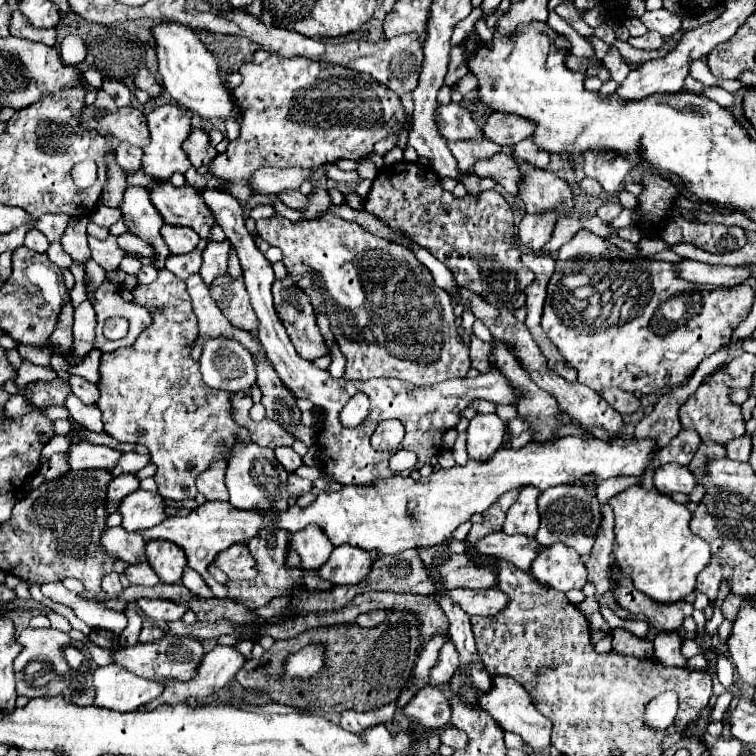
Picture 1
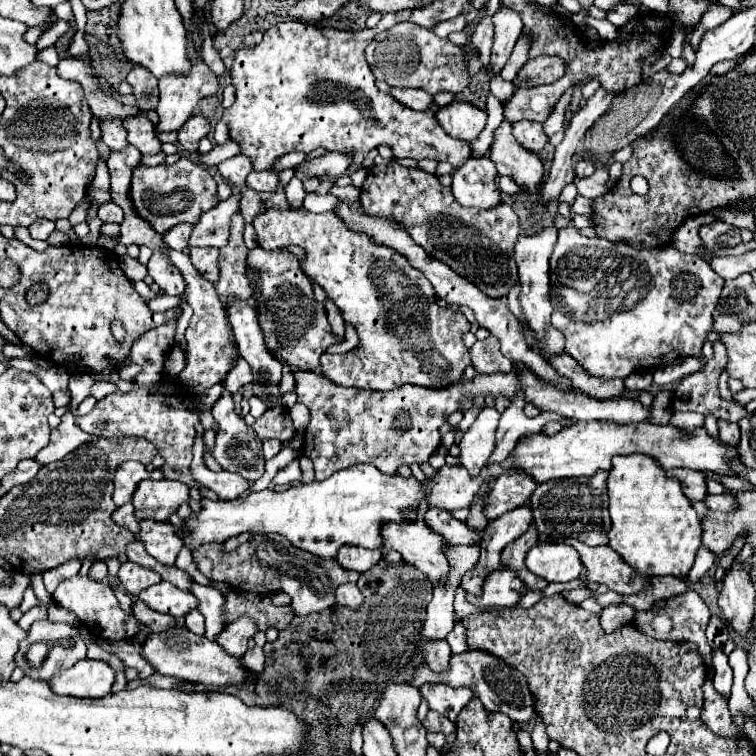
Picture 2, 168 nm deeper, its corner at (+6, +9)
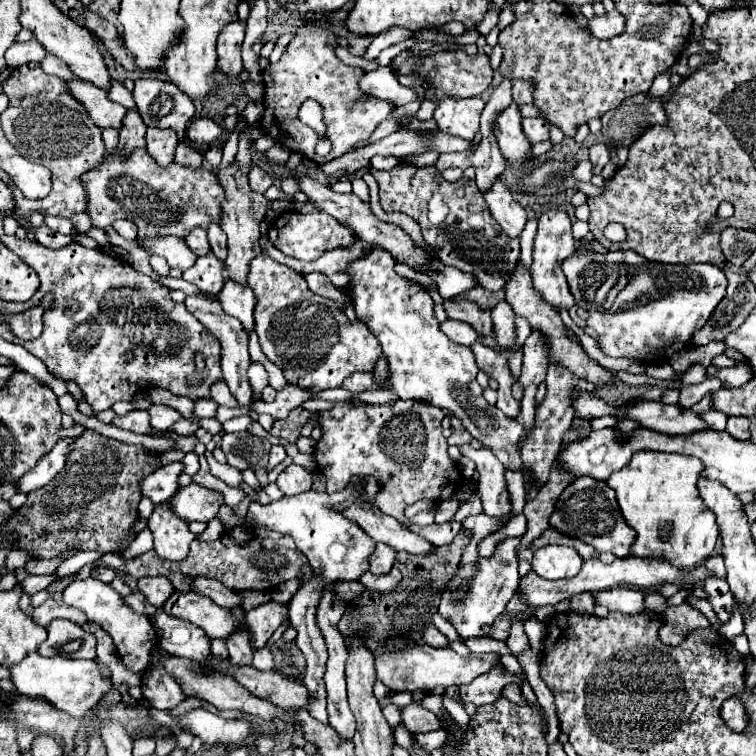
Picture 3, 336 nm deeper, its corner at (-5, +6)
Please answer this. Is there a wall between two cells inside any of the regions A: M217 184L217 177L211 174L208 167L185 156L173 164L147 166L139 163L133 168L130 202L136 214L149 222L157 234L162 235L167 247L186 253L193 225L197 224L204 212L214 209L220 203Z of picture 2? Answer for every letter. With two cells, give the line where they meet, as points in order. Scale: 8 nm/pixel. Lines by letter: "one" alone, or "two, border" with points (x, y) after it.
A: two, border (192, 225), (187, 222), (179, 222), (161, 234)

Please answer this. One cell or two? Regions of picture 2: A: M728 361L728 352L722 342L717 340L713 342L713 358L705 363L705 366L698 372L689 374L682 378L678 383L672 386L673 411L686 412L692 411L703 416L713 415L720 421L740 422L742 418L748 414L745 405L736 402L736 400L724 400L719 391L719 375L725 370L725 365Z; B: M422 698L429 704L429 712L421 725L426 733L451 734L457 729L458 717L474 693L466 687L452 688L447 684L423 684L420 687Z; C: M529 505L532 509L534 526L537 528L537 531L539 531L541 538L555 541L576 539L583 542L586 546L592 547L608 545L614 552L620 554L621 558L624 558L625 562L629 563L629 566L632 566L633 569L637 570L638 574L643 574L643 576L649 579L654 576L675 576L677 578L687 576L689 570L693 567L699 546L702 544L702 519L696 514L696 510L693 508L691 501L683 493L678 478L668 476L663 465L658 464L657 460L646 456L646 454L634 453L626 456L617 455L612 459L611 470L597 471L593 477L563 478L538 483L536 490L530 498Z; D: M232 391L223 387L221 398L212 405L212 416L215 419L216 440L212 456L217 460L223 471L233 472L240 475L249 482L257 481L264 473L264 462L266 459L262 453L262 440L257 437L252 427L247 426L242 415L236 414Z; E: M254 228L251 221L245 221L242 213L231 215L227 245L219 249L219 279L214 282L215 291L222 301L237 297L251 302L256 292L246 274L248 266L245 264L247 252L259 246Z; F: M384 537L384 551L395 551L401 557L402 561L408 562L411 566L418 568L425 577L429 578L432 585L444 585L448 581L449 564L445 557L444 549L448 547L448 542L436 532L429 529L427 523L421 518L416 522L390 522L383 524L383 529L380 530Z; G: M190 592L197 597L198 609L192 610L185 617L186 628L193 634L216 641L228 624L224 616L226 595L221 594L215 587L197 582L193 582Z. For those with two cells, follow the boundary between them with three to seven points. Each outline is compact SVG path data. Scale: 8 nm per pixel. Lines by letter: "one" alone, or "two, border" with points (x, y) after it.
A: one
B: two, border (429, 709), (434, 709), (456, 725)
C: two, border (608, 471), (606, 490), (608, 512), (611, 520), (611, 526), (607, 534), (608, 544)
D: one
E: two, border (247, 221), (242, 230), (242, 241), (248, 250)
F: one
G: two, border (198, 609), (205, 626), (204, 635)

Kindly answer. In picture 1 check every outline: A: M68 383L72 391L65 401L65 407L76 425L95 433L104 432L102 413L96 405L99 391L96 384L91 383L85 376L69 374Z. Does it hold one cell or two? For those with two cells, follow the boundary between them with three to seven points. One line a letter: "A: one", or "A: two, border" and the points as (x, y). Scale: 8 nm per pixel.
A: two, border (72, 391), (85, 403), (95, 404)

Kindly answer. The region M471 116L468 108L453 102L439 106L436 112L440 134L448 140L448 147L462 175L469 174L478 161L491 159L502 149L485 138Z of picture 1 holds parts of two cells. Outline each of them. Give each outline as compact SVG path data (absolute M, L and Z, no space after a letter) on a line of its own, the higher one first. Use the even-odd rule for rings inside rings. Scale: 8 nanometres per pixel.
M449 103L437 108L436 122L443 138L453 141L481 142L485 134L476 125L468 108L461 103Z
M490 139L476 141L453 141L448 140L448 147L454 155L458 171L469 174L475 163L483 159L491 159L496 153L501 152L501 146L492 143Z

